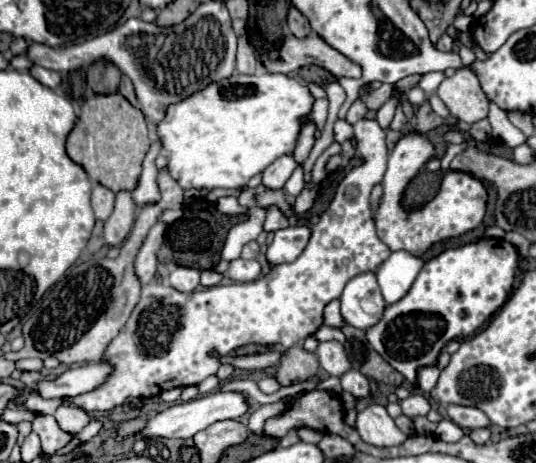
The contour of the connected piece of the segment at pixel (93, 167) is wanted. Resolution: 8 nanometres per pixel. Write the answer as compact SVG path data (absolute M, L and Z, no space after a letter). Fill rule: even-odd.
M120 93L96 95L82 103L82 115L68 135L66 153L90 177L106 189L134 191L142 173L142 161L150 149L150 133L142 111L132 107Z

